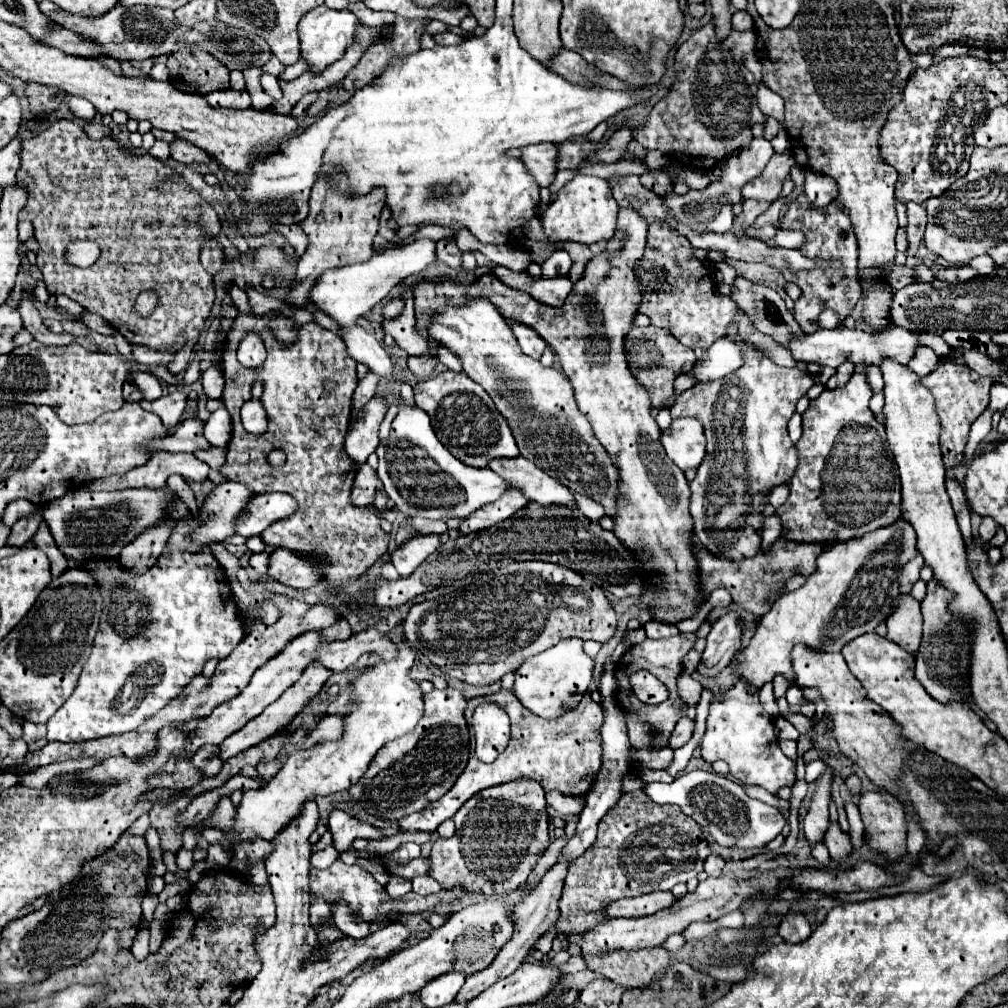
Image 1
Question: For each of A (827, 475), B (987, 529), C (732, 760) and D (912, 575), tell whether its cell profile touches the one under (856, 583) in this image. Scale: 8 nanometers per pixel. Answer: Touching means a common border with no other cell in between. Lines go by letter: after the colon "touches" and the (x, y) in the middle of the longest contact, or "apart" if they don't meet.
A: touches (864, 534)
B: apart
C: touches (747, 686)
D: touches (900, 572)

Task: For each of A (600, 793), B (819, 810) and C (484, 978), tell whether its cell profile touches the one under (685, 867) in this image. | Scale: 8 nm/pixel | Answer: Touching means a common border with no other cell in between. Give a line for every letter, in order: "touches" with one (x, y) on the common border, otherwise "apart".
A: touches (597, 829)
B: apart
C: touches (558, 908)

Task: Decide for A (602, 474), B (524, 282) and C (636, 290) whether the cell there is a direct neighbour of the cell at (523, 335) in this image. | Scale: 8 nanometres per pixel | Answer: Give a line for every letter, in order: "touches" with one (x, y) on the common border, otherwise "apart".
A: touches (519, 344)
B: apart
C: touches (530, 328)

